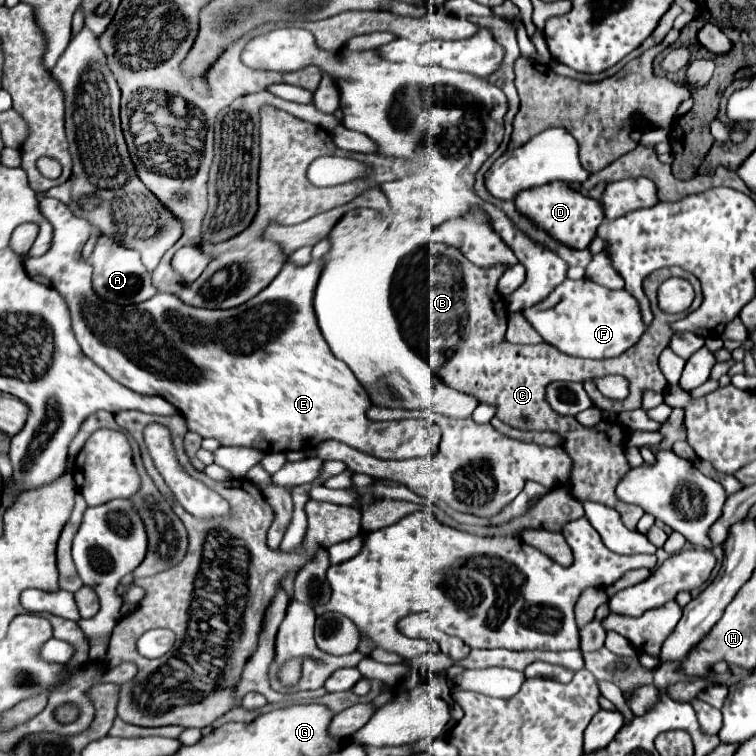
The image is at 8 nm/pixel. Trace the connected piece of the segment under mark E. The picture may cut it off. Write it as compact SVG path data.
M42 199L40 211L54 227L54 241L46 255L26 261L26 273L38 283L54 287L66 299L72 315L72 327L84 355L88 355L100 369L124 387L136 393L168 399L180 409L190 431L196 431L200 437L212 437L224 447L246 447L254 441L252 445L264 453L308 451L328 439L342 441L380 459L410 459L436 453L440 431L436 427L430 431L424 419L376 423L366 417L366 391L348 365L334 357L316 321L314 291L322 269L320 261L310 261L302 267L288 261L262 293L244 305L226 311L198 309L182 303L170 293L158 293L144 303L120 307L102 301L92 291L92 267L82 261L80 255L92 231L90 223L72 215L58 199Z

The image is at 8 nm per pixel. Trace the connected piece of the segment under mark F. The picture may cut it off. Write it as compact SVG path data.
M566 279L560 287L560 301L550 309L530 307L524 311L528 321L534 329L542 335L544 341L558 347L560 351L576 357L590 357L590 359L604 359L616 357L638 343L646 325L642 323L638 301L626 291L612 291L600 287L588 279L570 281Z

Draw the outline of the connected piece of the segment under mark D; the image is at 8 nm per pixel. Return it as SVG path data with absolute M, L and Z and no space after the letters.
M560 181L522 191L514 199L514 205L526 219L536 223L556 241L564 241L564 245L572 245L572 249L586 249L592 237L596 235L598 225L604 221L602 205L598 201L584 197L580 191L572 191L566 183Z

